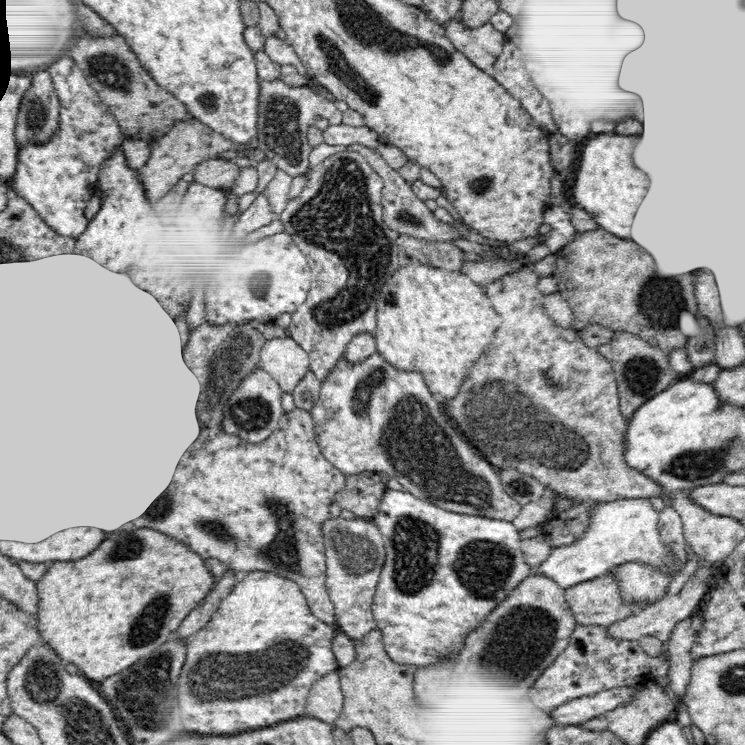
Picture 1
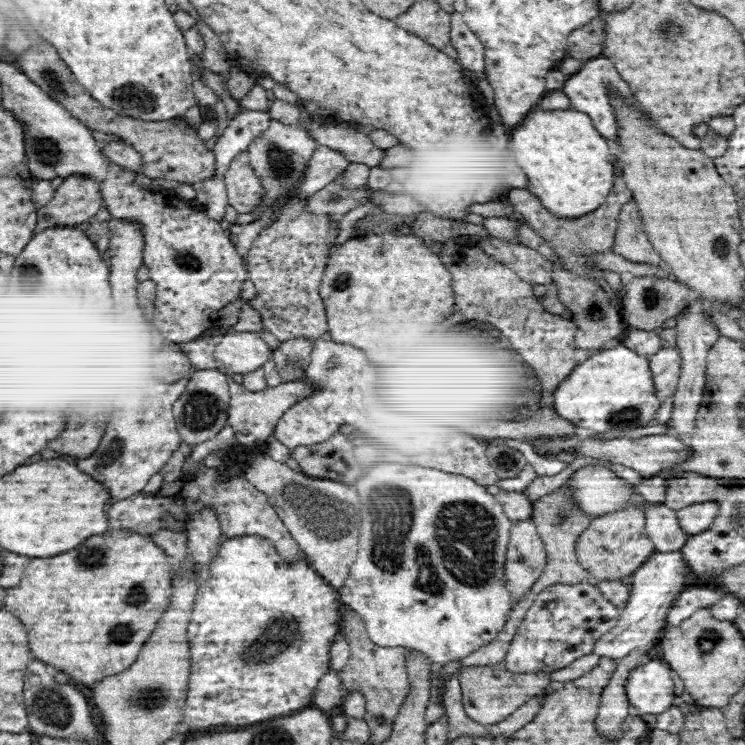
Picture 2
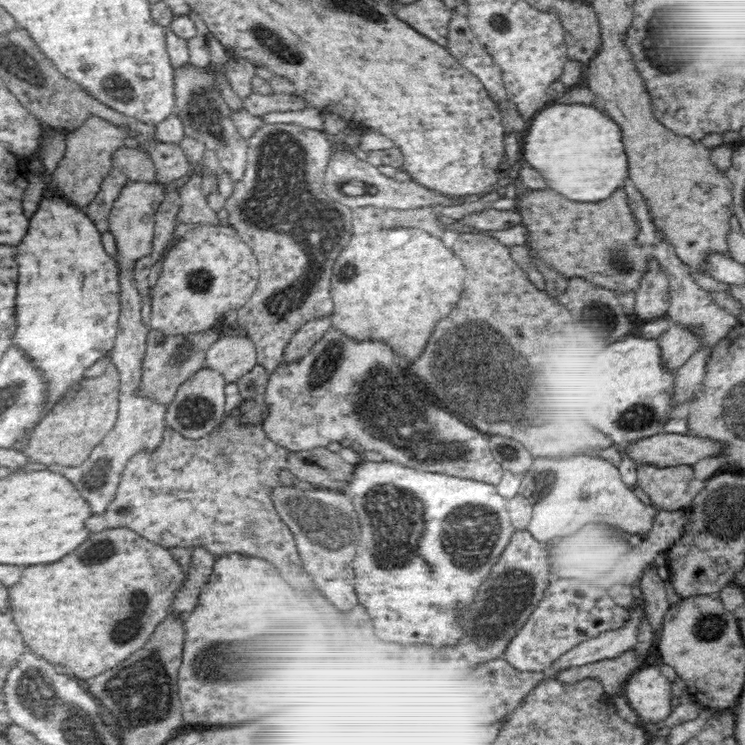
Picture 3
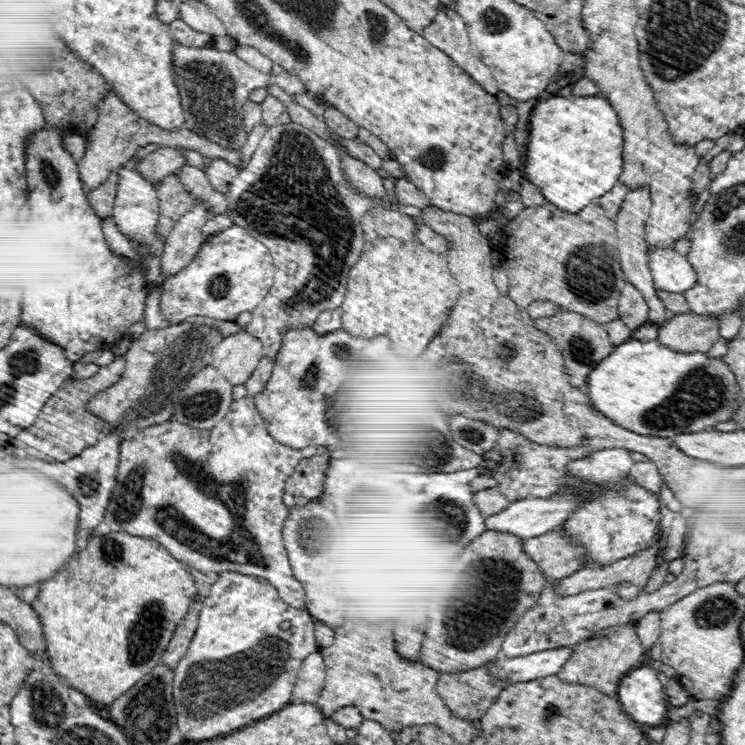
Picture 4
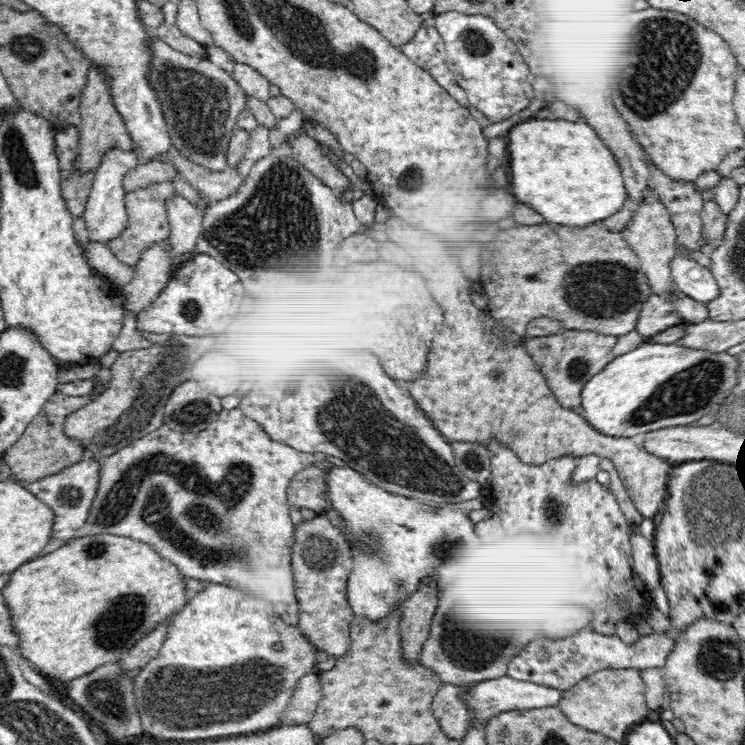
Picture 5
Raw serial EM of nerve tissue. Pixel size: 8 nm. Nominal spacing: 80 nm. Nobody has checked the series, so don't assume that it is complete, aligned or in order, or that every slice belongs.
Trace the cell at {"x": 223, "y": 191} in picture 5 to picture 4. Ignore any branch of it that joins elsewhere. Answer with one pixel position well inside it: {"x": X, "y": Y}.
{"x": 119, "y": 134}

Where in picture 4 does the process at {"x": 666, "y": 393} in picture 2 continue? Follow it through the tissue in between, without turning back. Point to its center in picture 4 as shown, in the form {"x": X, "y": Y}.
{"x": 694, "y": 333}

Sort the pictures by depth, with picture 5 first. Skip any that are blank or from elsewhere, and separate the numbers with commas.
5, 4, 1, 3, 2

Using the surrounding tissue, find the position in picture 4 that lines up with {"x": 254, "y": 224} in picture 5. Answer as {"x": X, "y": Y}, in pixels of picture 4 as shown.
{"x": 276, "y": 192}

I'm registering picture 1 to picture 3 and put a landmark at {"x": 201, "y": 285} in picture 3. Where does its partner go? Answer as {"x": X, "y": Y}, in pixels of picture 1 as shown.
{"x": 256, "y": 283}

